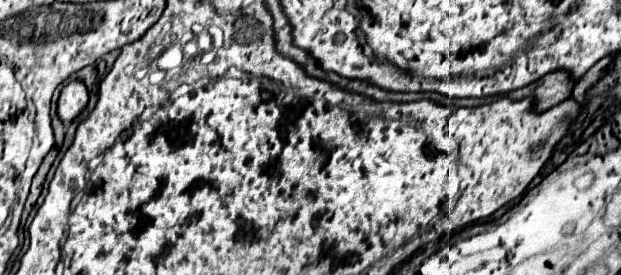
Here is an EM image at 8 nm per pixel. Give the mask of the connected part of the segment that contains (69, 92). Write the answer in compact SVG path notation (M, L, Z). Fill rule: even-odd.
M71 81L69 85L63 87L61 95L59 95L59 107L57 107L57 115L63 123L71 123L75 121L81 111L87 107L89 101L89 91L81 81Z

